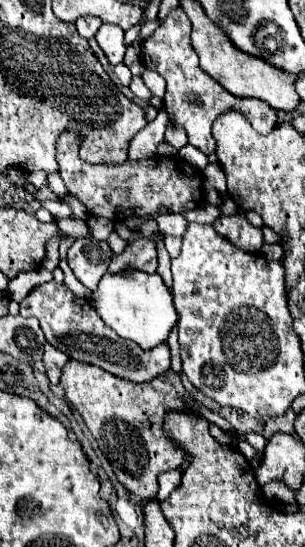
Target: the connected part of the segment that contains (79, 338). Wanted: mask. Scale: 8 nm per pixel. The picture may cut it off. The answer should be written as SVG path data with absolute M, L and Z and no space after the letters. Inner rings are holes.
M43 283L35 287L23 301L21 301L21 315L35 317L41 323L45 339L59 351L67 353L75 361L97 365L119 379L127 379L133 383L145 383L153 377L169 371L171 357L169 347L165 343L155 345L149 351L143 351L133 341L123 341L117 337L97 315L89 299L81 299L73 295L73 291L65 283Z

